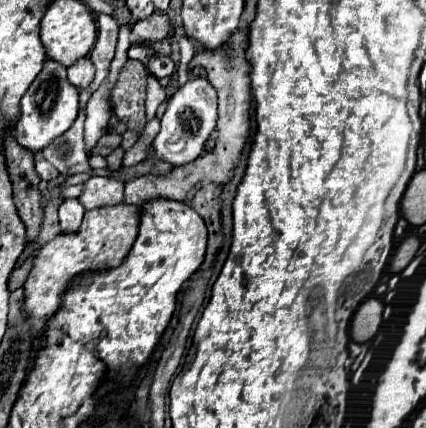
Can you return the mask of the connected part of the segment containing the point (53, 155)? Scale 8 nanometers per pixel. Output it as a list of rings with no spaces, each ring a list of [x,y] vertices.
[[[84,109],[78,111],[78,117],[74,125],[60,137],[56,137],[50,145],[42,149],[42,157],[50,161],[62,175],[74,175],[74,173],[86,173],[90,171],[88,155],[84,151]]]

